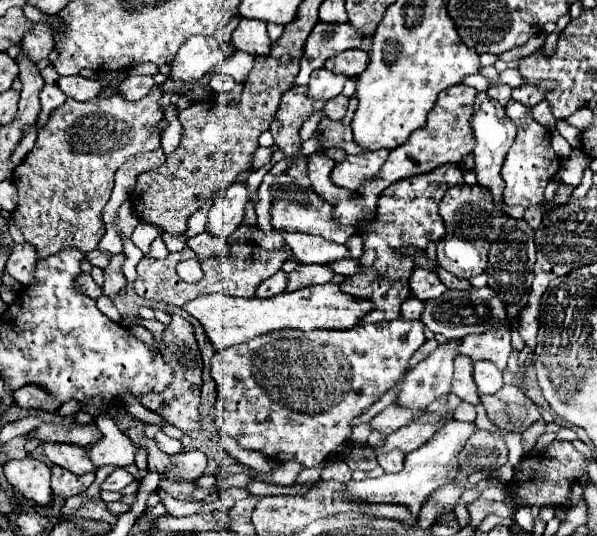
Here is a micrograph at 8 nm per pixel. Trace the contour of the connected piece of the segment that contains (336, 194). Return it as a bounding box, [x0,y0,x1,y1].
[307,153,359,205]

